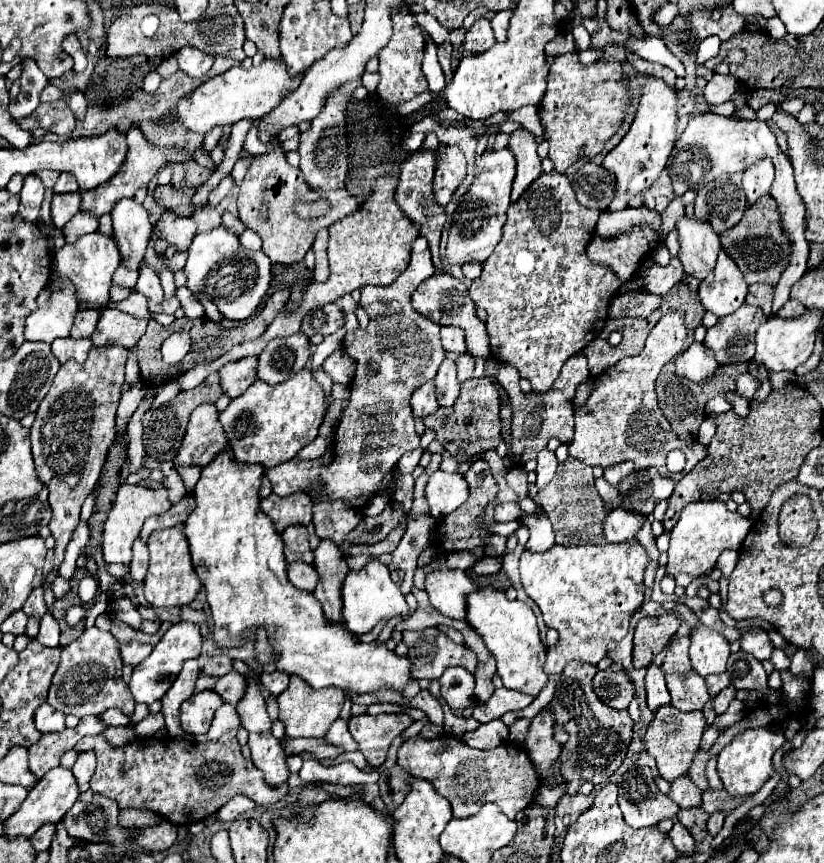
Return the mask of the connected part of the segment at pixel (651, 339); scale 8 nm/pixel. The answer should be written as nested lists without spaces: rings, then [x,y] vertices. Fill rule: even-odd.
[[[669,311],[651,329],[641,355],[625,357],[607,373],[595,377],[591,397],[585,401],[585,405],[575,409],[575,437],[569,443],[569,457],[601,469],[623,461],[633,461],[635,469],[657,467],[663,477],[673,477],[665,467],[665,457],[669,451],[681,449],[687,455],[687,467],[681,473],[675,473],[675,481],[679,481],[683,473],[691,471],[699,459],[707,455],[703,445],[697,441],[681,441],[671,431],[671,425],[659,409],[655,397],[655,379],[661,367],[683,351],[685,335],[687,329],[683,323],[683,311]]]

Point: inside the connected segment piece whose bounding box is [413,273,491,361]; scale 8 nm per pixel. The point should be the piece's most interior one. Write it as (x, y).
(442, 298)

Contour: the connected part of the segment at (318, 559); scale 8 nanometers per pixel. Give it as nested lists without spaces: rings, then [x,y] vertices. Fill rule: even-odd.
[[[321,539],[315,549],[315,569],[319,573],[319,583],[313,595],[321,601],[323,611],[327,613],[327,619],[339,621],[341,619],[341,583],[345,573],[349,571],[343,553],[331,539]]]

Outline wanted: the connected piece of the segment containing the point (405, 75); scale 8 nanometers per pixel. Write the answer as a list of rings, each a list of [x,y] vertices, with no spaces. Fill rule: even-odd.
[[[407,9],[395,11],[391,15],[391,19],[393,19],[391,41],[379,53],[379,75],[381,75],[381,81],[377,85],[377,95],[383,101],[397,103],[397,101],[407,101],[407,99],[415,97],[417,93],[427,91],[427,79],[425,79],[425,75],[421,71],[425,39],[423,39],[421,27],[417,25],[417,21],[411,15],[411,11],[407,11]]]

